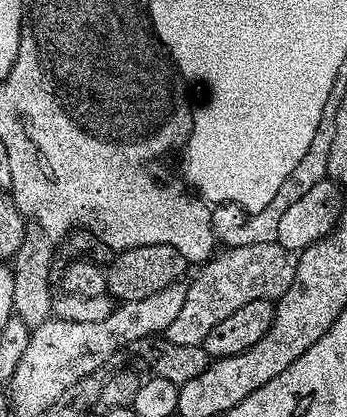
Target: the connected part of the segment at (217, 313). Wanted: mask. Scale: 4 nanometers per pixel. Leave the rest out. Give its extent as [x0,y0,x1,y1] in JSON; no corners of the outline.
[164,240,297,346]

